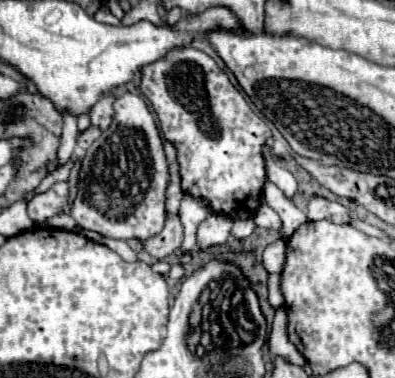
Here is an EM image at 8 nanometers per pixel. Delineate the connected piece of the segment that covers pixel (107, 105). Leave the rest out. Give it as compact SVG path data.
M107 92L107 94L103 94L101 98L99 98L99 102L91 108L91 112L89 112L89 116L91 116L91 124L95 124L95 126L99 126L101 130L105 130L109 124L111 124L111 120L113 120L113 102L115 102L115 94L113 92Z

